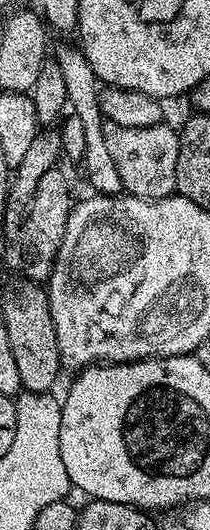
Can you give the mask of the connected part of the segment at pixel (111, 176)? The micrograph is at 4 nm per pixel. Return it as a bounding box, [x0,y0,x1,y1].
[52,41,122,195]

